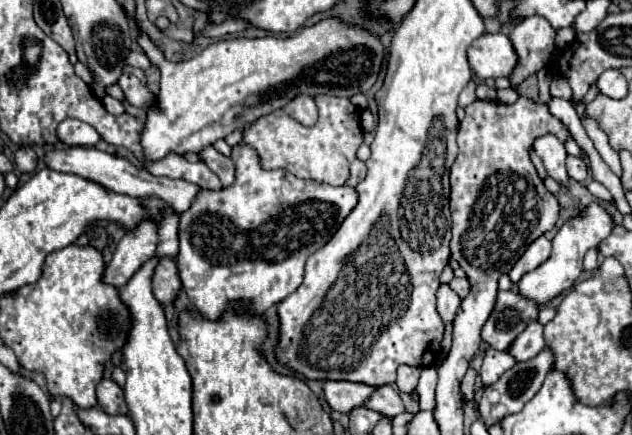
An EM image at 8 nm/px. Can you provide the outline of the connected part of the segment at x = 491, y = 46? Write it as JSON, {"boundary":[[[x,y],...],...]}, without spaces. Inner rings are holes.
{"boundary":[[[487,33],[477,37],[467,49],[467,61],[473,75],[481,81],[509,77],[517,65],[517,55],[505,33]]]}

